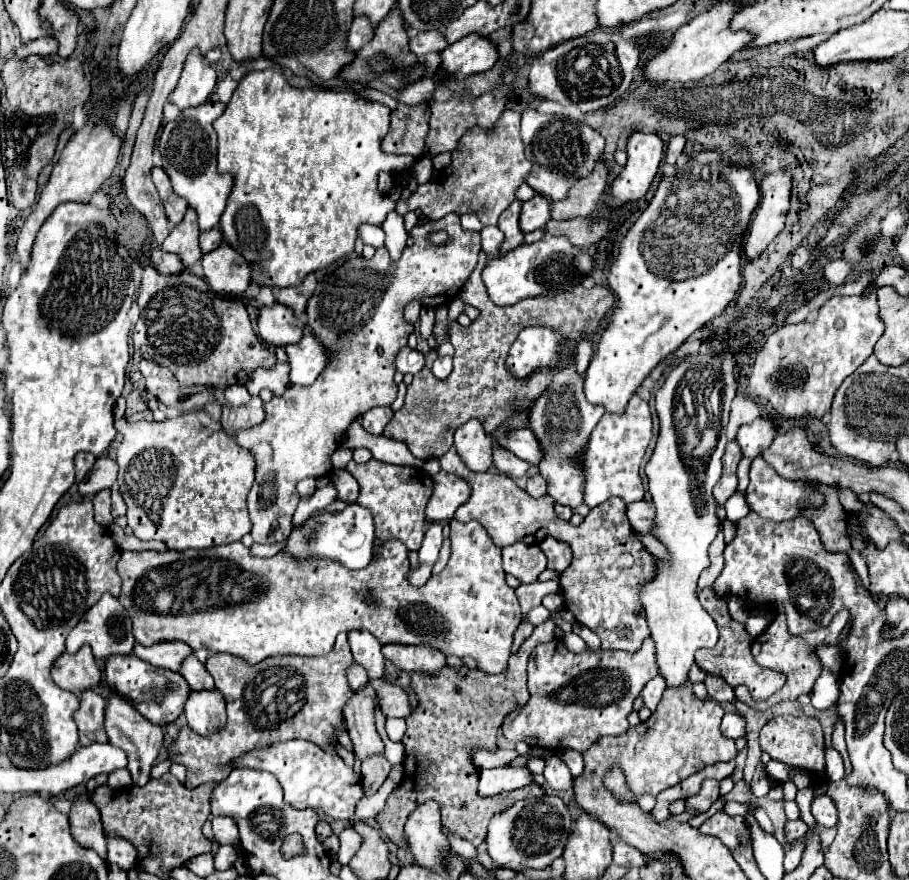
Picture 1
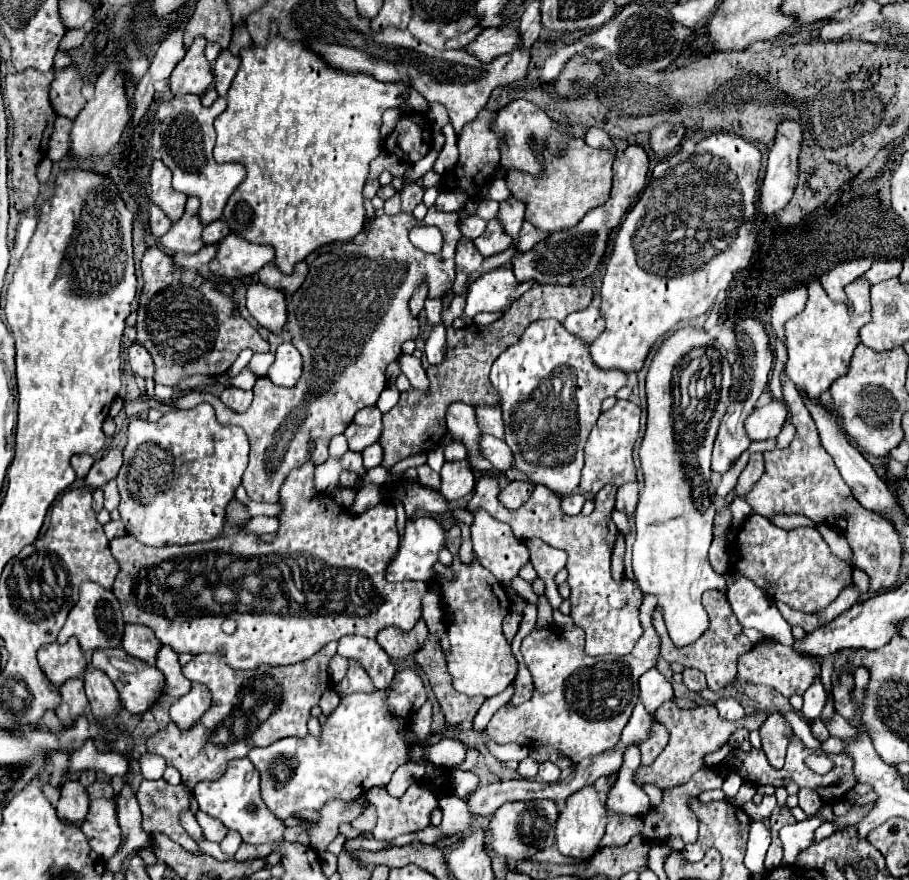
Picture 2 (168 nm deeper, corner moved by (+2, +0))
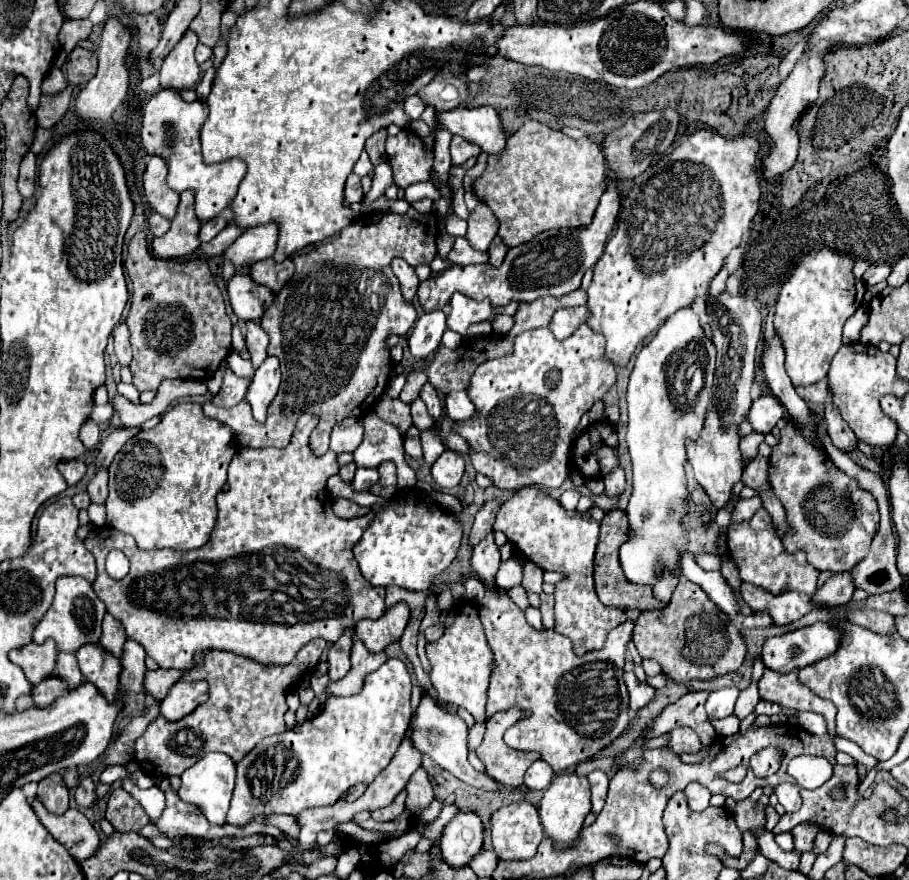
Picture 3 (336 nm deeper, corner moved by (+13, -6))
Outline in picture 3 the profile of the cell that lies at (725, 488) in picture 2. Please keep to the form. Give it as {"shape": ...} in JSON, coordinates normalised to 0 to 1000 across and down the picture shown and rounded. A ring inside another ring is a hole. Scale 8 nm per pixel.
{"shape":[[[825,491],[823,495],[814,498],[814,514],[817,524],[823,520],[829,520],[834,516],[834,507],[838,505],[838,500],[840,500],[840,495],[834,493],[834,491]]]}

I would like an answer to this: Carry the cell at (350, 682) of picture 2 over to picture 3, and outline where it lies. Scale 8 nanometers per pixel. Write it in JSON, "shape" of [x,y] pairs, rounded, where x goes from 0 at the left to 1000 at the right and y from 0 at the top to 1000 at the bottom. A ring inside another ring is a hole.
{"shape":[[[378,718],[370,732],[365,732],[361,741],[361,768],[365,773],[376,773],[385,761],[385,736],[387,736],[387,718]]]}

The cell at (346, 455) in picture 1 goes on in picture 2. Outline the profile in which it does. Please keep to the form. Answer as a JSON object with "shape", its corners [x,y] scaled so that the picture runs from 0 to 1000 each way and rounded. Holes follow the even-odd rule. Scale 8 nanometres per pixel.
{"shape":[[[415,461],[395,466],[380,489],[384,511],[388,514],[399,514],[399,509],[413,505],[417,495],[419,495],[419,468]]]}

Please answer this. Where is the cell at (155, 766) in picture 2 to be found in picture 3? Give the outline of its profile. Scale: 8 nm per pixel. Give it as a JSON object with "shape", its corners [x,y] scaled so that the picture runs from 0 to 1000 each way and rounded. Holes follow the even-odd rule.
{"shape":[[[143,884],[136,886],[134,893],[136,893],[139,900],[143,900],[156,914],[156,918],[161,920],[161,925],[165,927],[165,932],[172,936],[176,932],[180,918],[183,918],[183,905],[180,905],[180,900],[174,893],[167,893],[167,895],[161,895],[161,898],[152,895]]]}

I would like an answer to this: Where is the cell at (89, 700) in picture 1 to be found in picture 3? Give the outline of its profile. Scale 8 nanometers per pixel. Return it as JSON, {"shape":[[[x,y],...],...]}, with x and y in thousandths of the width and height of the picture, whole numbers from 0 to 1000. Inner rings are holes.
{"shape":[[[57,768],[53,773],[46,773],[42,780],[37,780],[35,786],[35,795],[42,805],[53,805],[62,798],[62,793],[70,791],[75,786],[75,777],[70,777],[70,773]]]}

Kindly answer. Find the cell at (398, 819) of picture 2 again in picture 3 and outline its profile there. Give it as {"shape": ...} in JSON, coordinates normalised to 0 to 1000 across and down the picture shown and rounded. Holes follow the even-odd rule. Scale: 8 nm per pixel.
{"shape":[[[440,900],[429,916],[418,918],[418,920],[411,920],[409,923],[409,930],[414,934],[431,934],[431,932],[436,932],[444,923],[444,918],[447,918],[444,911],[447,911],[447,900]]]}

